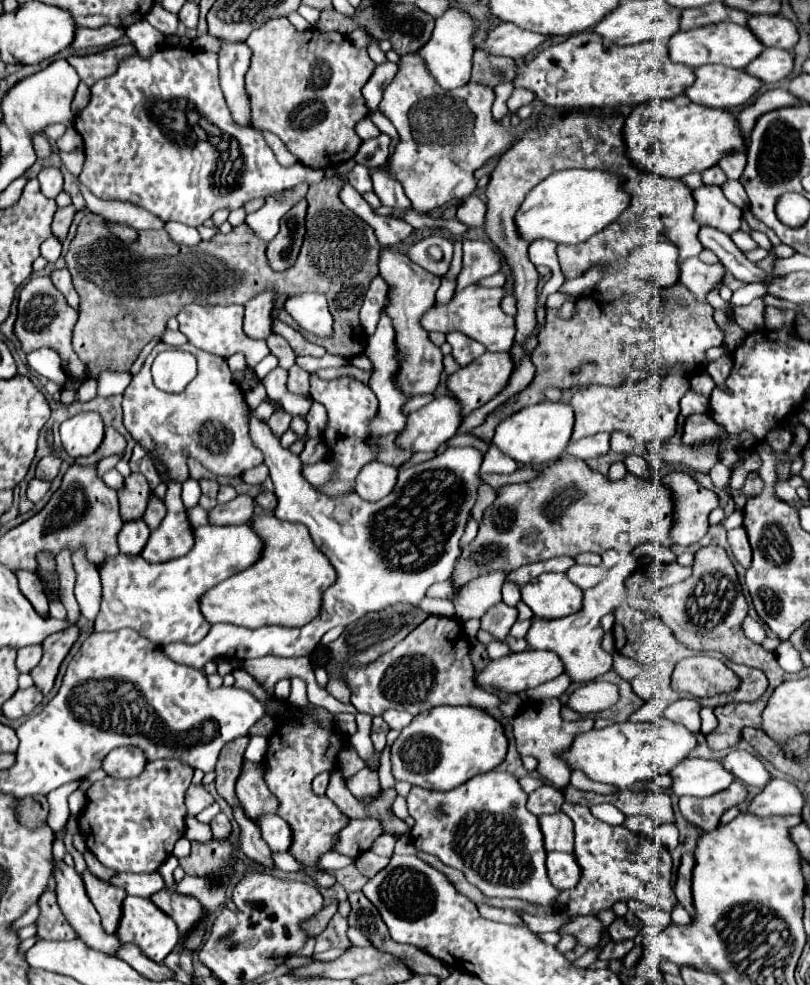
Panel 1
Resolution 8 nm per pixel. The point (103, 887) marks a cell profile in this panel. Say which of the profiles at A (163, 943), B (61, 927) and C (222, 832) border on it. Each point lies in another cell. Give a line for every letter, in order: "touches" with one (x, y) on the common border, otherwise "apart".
A: touches (120, 915)
B: apart
C: apart

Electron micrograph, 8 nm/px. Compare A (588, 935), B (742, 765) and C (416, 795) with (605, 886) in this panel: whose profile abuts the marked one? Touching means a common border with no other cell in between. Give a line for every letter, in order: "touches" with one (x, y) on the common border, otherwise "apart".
A: touches (582, 915)
B: apart
C: touches (555, 898)

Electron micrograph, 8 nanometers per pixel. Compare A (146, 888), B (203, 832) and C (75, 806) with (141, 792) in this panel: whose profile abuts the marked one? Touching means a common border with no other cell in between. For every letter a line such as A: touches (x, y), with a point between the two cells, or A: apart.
A: touches (137, 873)
B: touches (185, 826)
C: touches (84, 804)

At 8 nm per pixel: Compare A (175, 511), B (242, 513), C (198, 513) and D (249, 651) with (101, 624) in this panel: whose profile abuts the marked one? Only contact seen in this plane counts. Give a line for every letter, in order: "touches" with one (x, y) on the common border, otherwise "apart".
A: touches (173, 558)
B: touches (230, 524)
C: touches (202, 526)
D: touches (187, 642)

